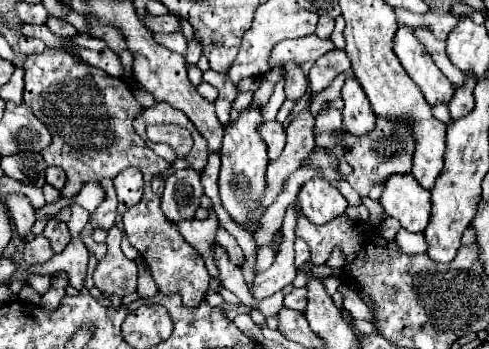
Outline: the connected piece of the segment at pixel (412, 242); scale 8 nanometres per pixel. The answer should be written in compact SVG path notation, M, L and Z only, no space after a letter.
M401 228L395 236L395 244L399 246L399 250L403 254L423 254L427 250L427 244L425 244L425 236L423 232L417 232L417 234L411 234L407 232L405 228Z

